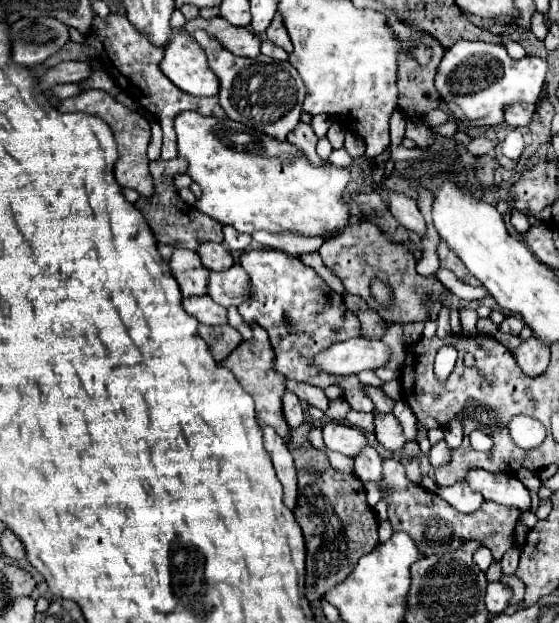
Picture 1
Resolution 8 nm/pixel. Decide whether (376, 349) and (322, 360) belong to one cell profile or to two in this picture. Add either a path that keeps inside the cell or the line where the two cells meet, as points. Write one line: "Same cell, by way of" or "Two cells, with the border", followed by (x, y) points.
Same cell, by way of (333, 364)

